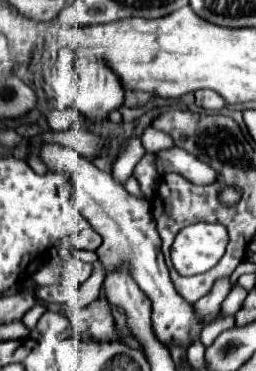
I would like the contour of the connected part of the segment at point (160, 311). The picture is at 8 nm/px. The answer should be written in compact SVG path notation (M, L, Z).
M45 144L41 146L39 156L43 158L49 170L67 172L71 176L75 186L73 194L75 206L89 220L89 224L103 236L103 244L97 248L97 254L105 276L119 268L129 270L135 284L145 292L145 296L153 304L153 330L157 338L165 346L181 344L185 348L193 340L197 340L203 324L195 314L193 306L175 292L175 286L169 278L169 270L161 256L161 238L155 230L151 204L147 200L127 194L125 188L117 184L111 174L97 170L89 160L81 158L75 150L63 144Z

